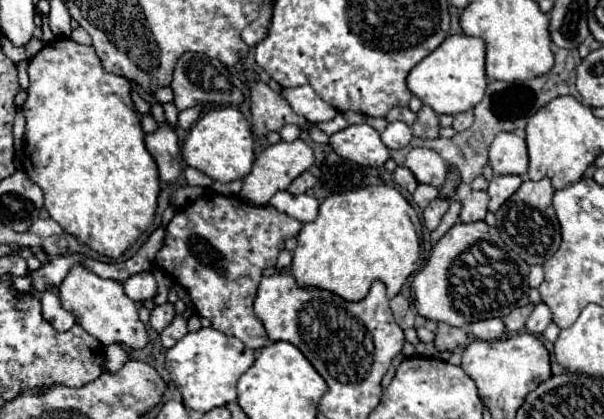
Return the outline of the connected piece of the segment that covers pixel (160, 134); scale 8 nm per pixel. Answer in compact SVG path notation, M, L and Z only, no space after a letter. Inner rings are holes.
M165 123L155 133L145 135L145 145L159 167L159 179L163 183L173 185L177 177L183 173L177 133Z

